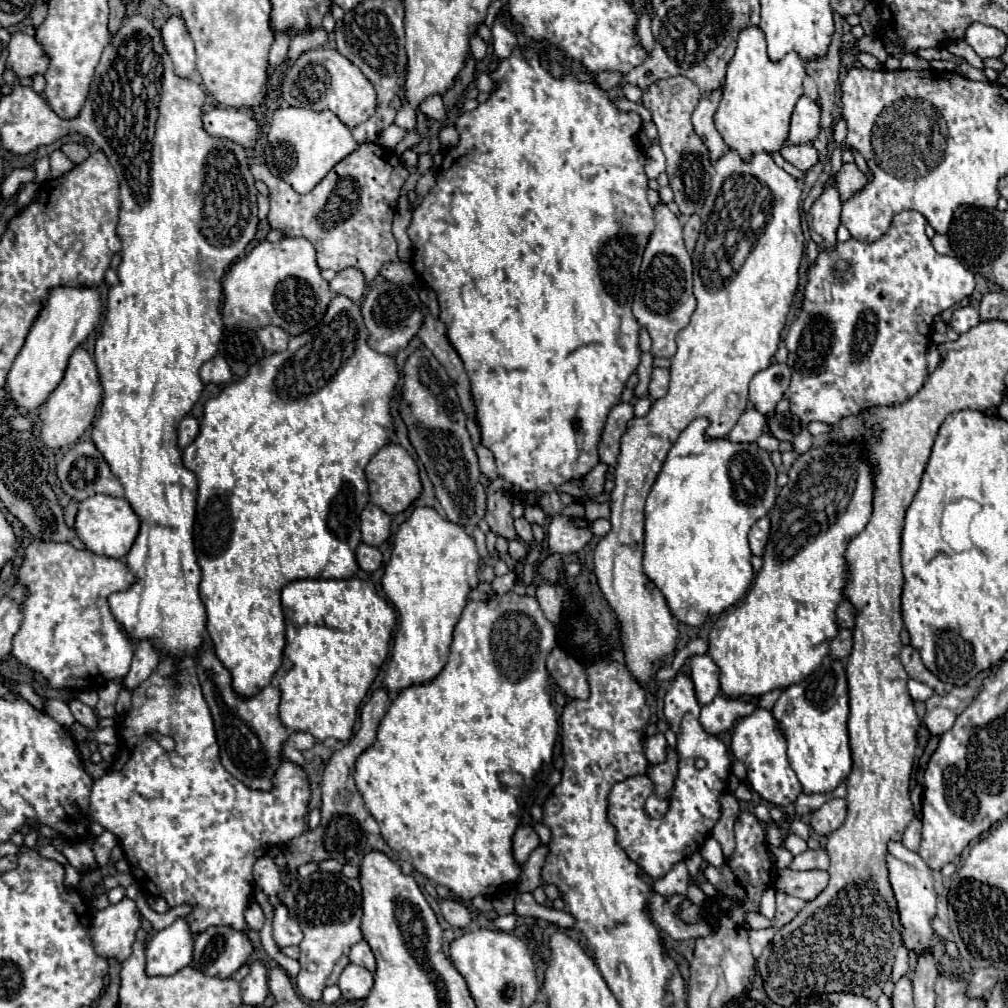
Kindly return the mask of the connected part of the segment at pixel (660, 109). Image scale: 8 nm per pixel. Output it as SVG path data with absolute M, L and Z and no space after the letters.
M673 76L665 80L657 80L651 84L641 98L641 104L651 112L653 122L659 132L659 146L667 158L667 176L669 186L675 194L675 204L679 206L683 216L691 216L699 210L709 192L709 182L713 176L713 164L709 158L709 150L705 142L695 134L691 124L691 114L701 100L701 90L685 76Z

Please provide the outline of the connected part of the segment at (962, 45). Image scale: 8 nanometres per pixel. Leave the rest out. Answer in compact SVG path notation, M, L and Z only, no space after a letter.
M955 40L955 42L949 42L947 46L945 46L951 54L955 54L955 56L961 56L961 58L965 58L973 68L979 68L979 70L985 70L985 64L983 64L983 60L975 54L975 50L965 42L965 40Z

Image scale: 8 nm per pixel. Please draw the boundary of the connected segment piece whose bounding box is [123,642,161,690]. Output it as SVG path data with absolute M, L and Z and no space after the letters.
M137 642L133 664L129 674L123 678L123 686L127 690L133 690L135 686L139 686L157 668L159 660L161 660L161 650L157 650L153 642Z

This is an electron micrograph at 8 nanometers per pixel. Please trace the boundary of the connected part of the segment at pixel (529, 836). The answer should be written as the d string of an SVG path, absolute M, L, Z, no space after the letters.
M519 826L513 836L513 856L519 864L523 864L529 854L541 844L537 832L531 826Z

